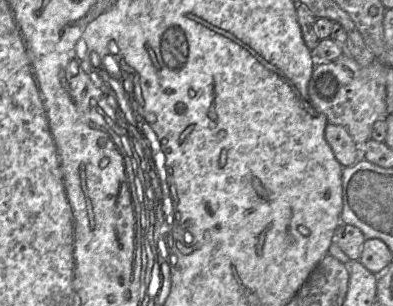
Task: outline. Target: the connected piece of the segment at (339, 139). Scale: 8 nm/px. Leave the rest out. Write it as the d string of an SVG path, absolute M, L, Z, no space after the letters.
M328 123L325 128L325 139L342 167L352 166L363 157L361 148L341 125Z

